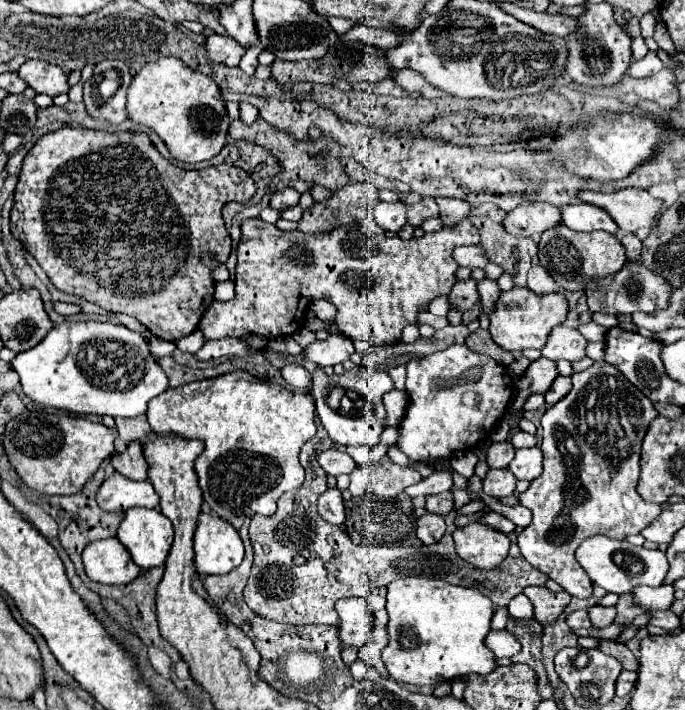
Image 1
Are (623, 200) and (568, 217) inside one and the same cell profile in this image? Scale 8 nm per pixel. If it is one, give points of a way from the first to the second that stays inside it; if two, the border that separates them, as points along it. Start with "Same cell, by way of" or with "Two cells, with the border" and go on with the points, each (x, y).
Two cells, with the border (580, 201), (594, 204), (596, 207), (607, 211), (619, 228)

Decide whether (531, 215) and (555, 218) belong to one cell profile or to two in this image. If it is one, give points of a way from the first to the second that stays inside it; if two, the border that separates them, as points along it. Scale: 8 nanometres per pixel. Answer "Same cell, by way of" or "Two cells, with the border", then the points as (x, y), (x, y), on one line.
Same cell, by way of (543, 219)

